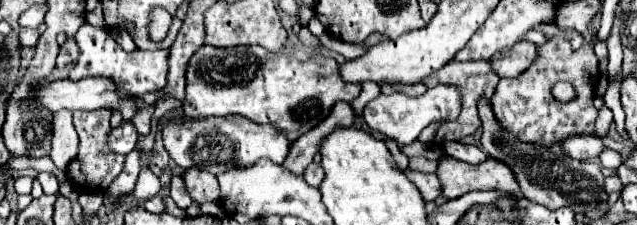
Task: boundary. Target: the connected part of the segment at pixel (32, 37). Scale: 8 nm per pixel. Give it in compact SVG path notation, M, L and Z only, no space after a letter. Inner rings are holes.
M21 28L19 30L19 44L21 46L35 46L39 40L39 32L31 28Z

